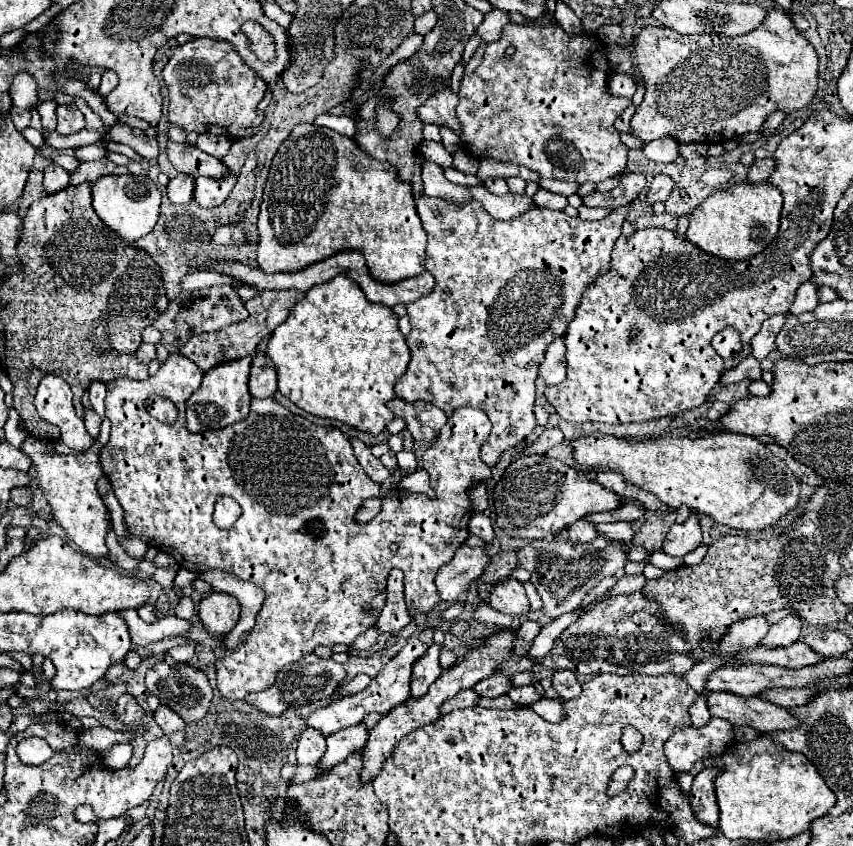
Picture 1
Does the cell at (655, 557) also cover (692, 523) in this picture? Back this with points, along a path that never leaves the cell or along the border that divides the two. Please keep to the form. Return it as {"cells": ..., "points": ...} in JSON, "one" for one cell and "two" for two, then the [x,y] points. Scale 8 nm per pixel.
{"cells":"two","points":[[662,548],[665,550],[665,553],[667,553],[667,555],[683,558]]}

